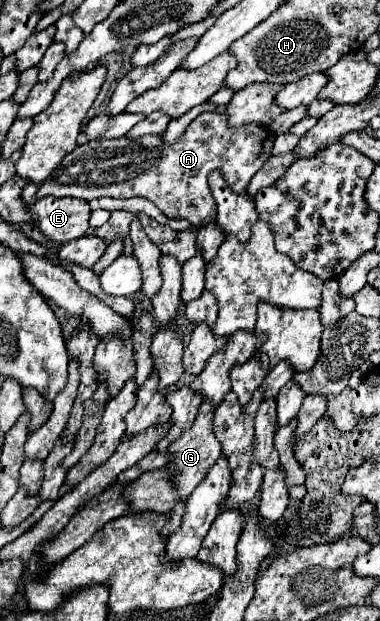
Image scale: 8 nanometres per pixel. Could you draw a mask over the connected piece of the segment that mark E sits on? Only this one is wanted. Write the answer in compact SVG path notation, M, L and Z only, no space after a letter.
M42 198L30 208L32 224L48 242L66 244L88 232L90 206L76 198Z

